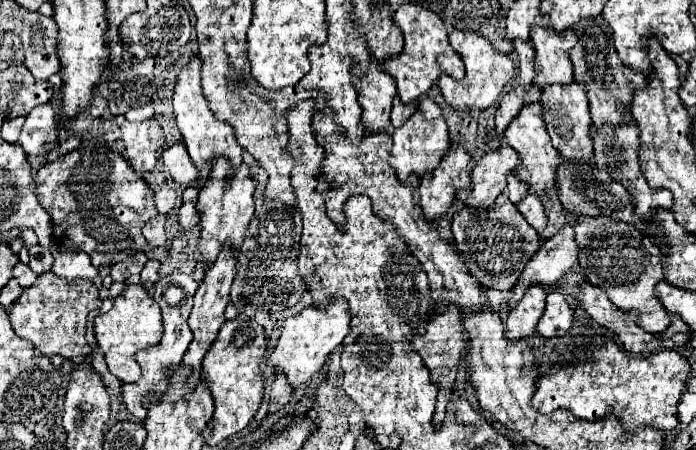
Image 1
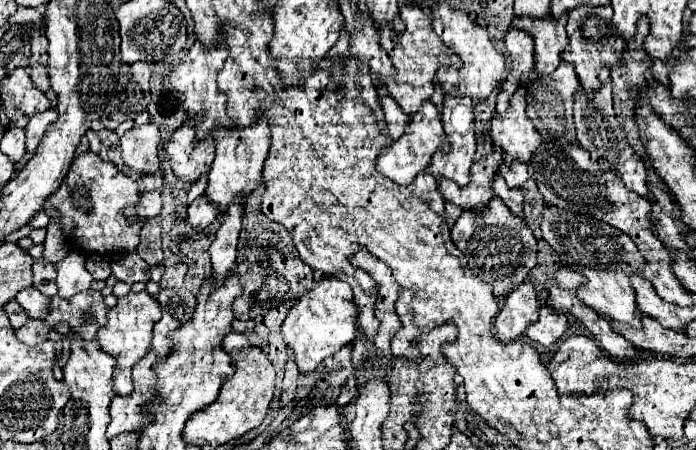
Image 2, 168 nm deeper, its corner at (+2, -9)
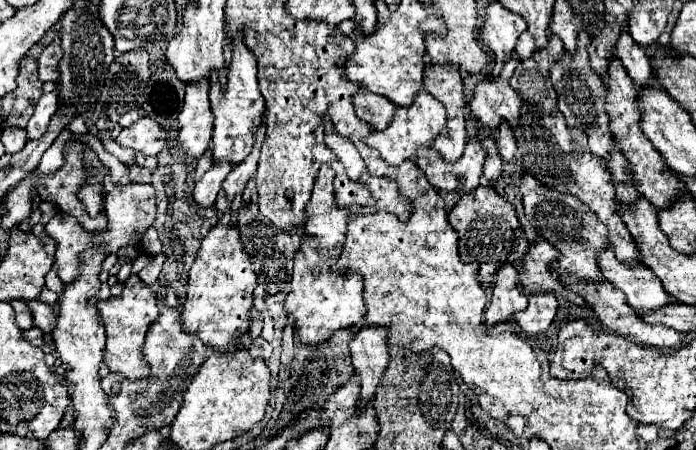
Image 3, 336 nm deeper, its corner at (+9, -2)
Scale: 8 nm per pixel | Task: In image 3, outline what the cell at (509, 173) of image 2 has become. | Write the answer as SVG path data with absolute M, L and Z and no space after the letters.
M501 123L499 125L499 143L497 143L497 149L499 149L499 155L503 161L515 161L515 151L517 151L517 145L515 145L515 137L513 137L513 131L509 129L507 123Z

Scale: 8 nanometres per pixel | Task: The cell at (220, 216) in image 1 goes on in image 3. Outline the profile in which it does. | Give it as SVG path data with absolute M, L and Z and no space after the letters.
M237 37L233 49L231 49L231 65L229 65L229 75L227 75L227 87L225 93L219 89L217 75L211 79L211 89L209 89L209 101L211 101L211 111L215 117L215 129L213 129L213 161L219 163L221 159L229 159L231 165L239 165L253 149L255 145L255 133L261 125L263 113L265 113L265 99L259 91L257 83L257 61L255 55L243 45L241 37Z

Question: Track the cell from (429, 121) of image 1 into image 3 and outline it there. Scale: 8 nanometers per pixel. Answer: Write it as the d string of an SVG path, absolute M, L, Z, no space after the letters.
M421 91L421 93L417 93L417 97L415 97L411 107L397 109L395 115L393 115L391 125L385 131L373 131L365 139L365 143L369 147L377 149L385 163L399 165L399 163L403 163L407 159L415 159L415 153L419 149L431 147L439 133L445 133L445 111L443 111L443 105L433 95L429 95L427 91Z

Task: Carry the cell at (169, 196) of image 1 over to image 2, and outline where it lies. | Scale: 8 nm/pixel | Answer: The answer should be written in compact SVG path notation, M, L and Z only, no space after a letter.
M150 190L150 192L142 192L140 194L140 202L134 206L124 206L122 214L124 218L138 218L138 220L148 220L160 214L162 208L162 194L160 190Z

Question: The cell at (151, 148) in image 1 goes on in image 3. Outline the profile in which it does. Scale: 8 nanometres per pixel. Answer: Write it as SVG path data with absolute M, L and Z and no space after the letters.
M143 117L137 123L133 123L131 127L121 129L121 133L117 135L115 141L121 147L129 147L137 153L157 155L167 143L167 133L157 121L153 121L149 117Z

